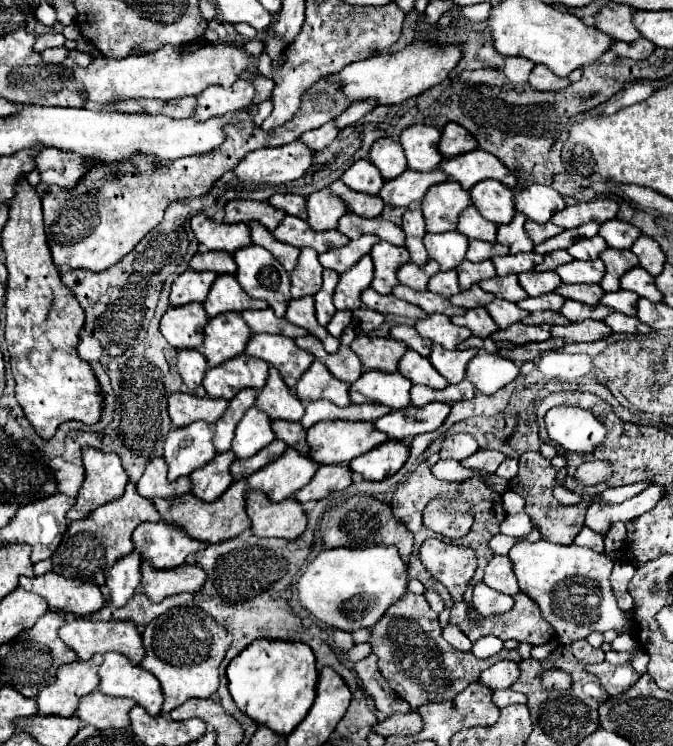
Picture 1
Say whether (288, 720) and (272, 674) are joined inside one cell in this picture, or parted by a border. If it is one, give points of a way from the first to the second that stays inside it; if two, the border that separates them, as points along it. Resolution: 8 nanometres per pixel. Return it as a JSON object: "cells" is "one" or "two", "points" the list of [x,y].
{"cells":"one","points":[[269,699]]}

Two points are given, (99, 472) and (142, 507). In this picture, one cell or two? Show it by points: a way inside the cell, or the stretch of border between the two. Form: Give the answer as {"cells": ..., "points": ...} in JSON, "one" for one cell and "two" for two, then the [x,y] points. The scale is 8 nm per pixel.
{"cells":"two","points":[[69,523],[87,518],[87,515],[90,515],[96,508],[122,496],[126,484],[129,482]]}

